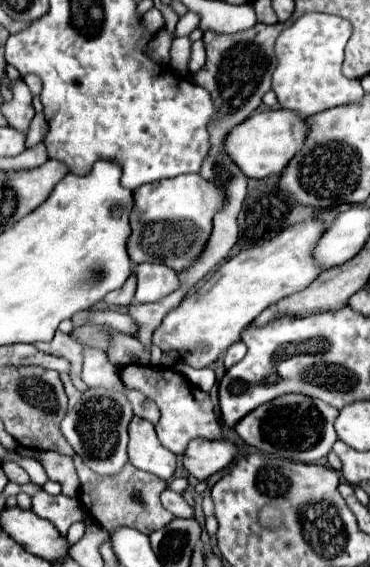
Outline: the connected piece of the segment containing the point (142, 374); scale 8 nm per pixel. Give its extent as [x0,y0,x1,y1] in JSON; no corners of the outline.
[120,365,222,455]

